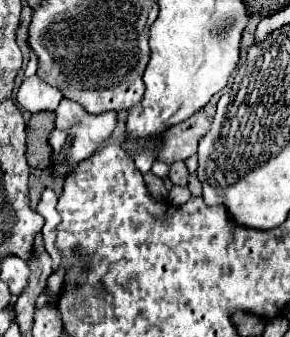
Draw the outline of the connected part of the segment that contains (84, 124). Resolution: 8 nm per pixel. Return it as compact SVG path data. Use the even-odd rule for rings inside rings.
M63 99L61 105L55 109L57 119L55 119L55 131L51 131L51 147L55 151L53 155L53 169L57 177L65 177L71 167L75 167L77 163L81 163L83 159L91 157L93 151L99 147L99 143L103 143L115 129L117 125L117 113L115 111L105 111L99 115L91 115L87 113L79 103L71 101L71 99Z

